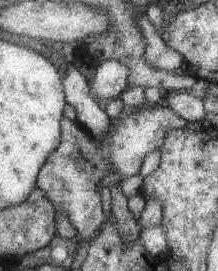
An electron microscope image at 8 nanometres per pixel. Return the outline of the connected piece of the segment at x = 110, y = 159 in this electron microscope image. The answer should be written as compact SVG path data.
M146 104L123 119L120 116L112 120L108 126L111 129L96 140L76 119L63 118L60 146L48 155L40 169L36 186L45 192L56 211L70 219L77 230L77 240L90 242L108 218L102 209L102 186L111 179L120 182L138 174L146 154L153 150L161 151L164 135L174 129L184 129L187 122L170 107Z

